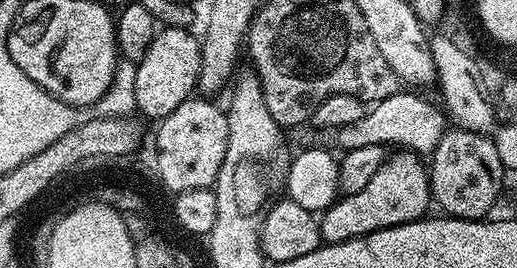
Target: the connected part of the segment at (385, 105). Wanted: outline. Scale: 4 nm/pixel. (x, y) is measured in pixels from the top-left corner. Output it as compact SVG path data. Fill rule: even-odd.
M400 90L395 95L377 101L359 121L335 129L334 136L339 149L360 149L362 146L380 145L401 148L417 155L428 156L439 145L440 138L448 130L448 118L437 104L420 97L412 90Z

